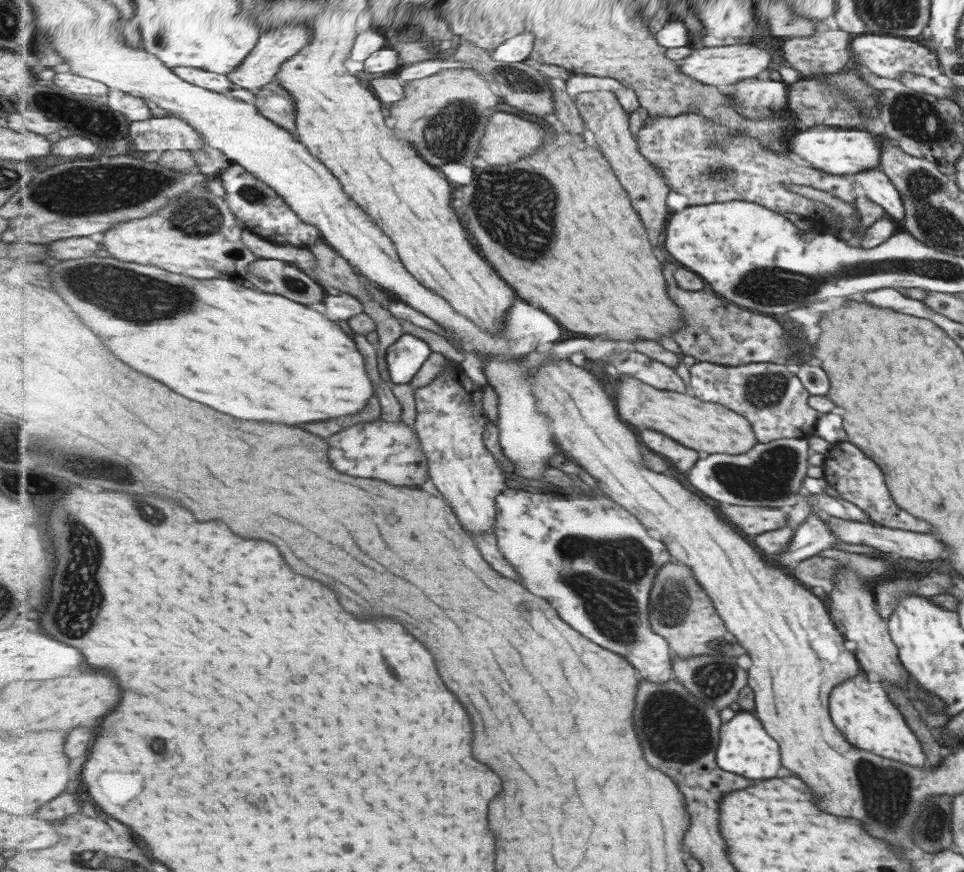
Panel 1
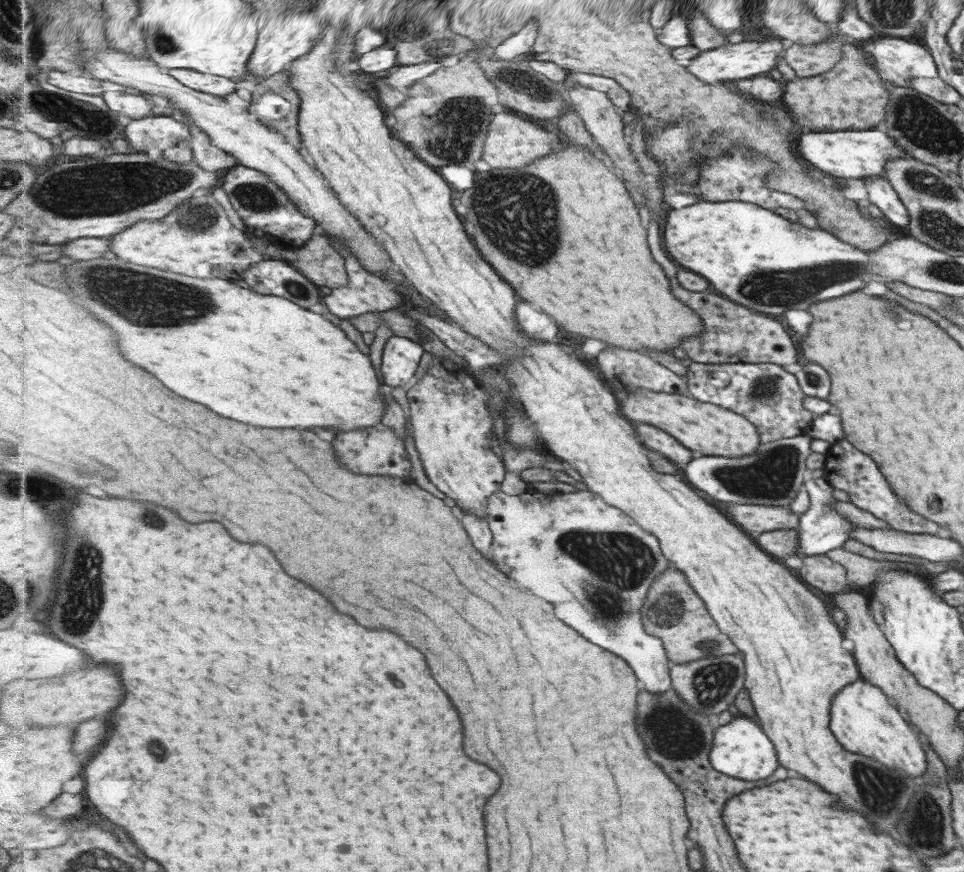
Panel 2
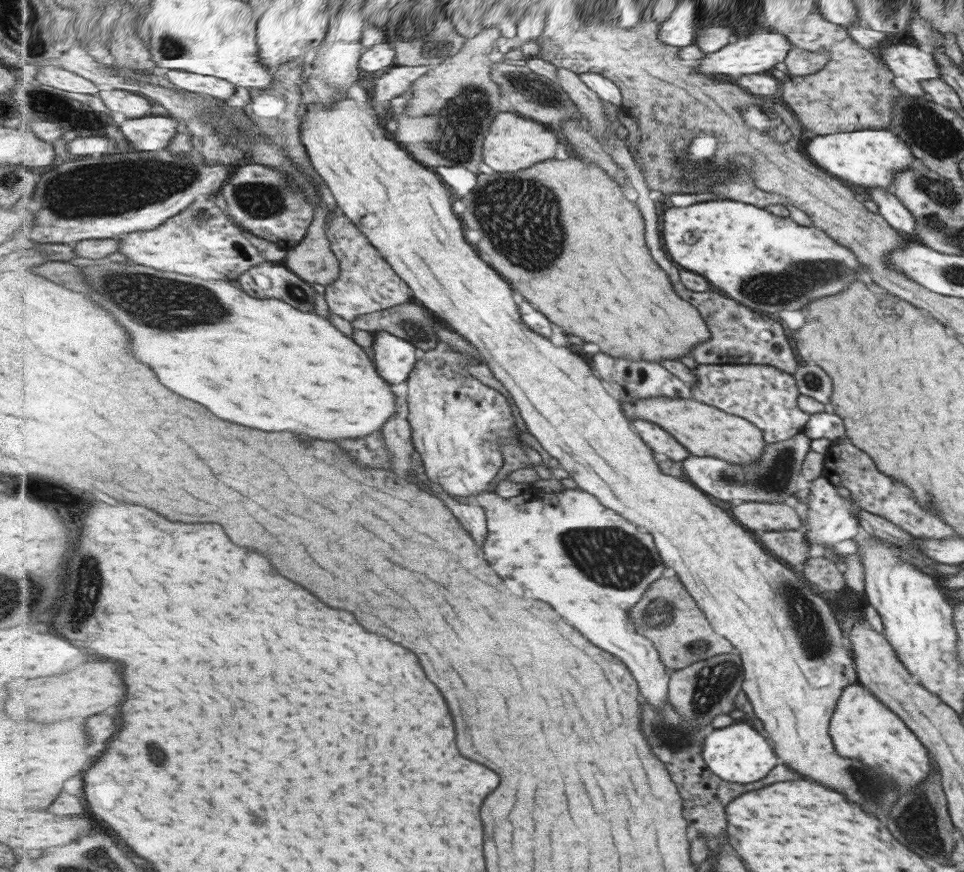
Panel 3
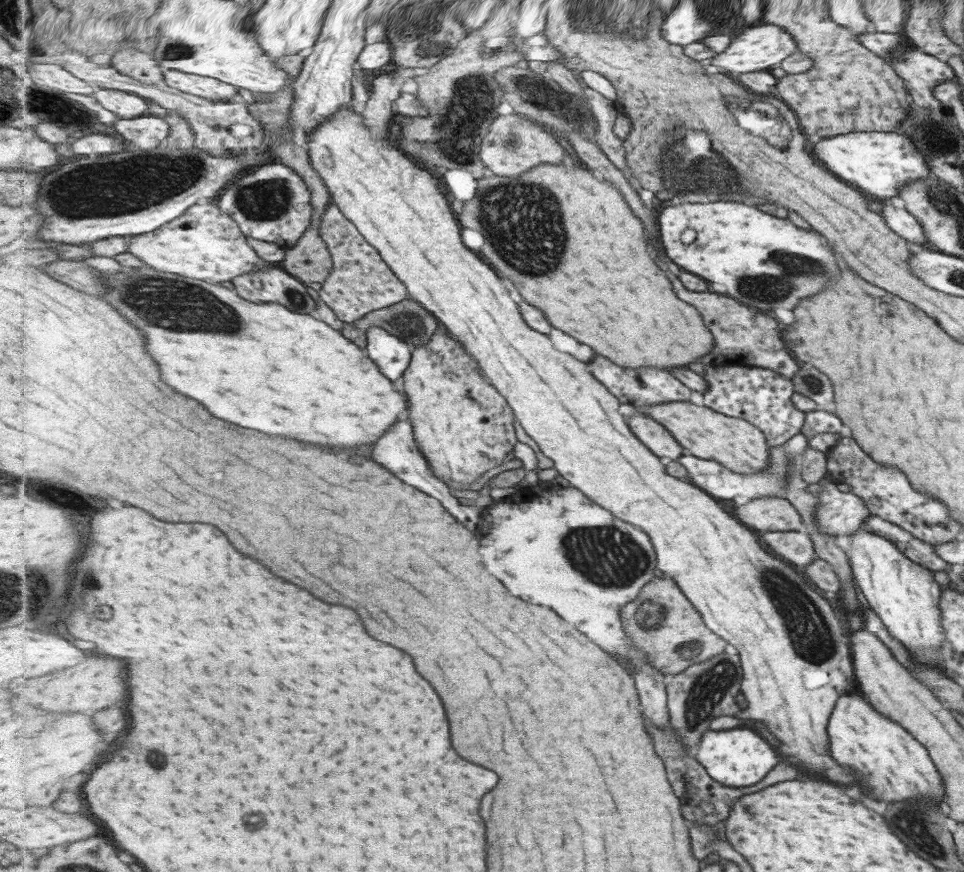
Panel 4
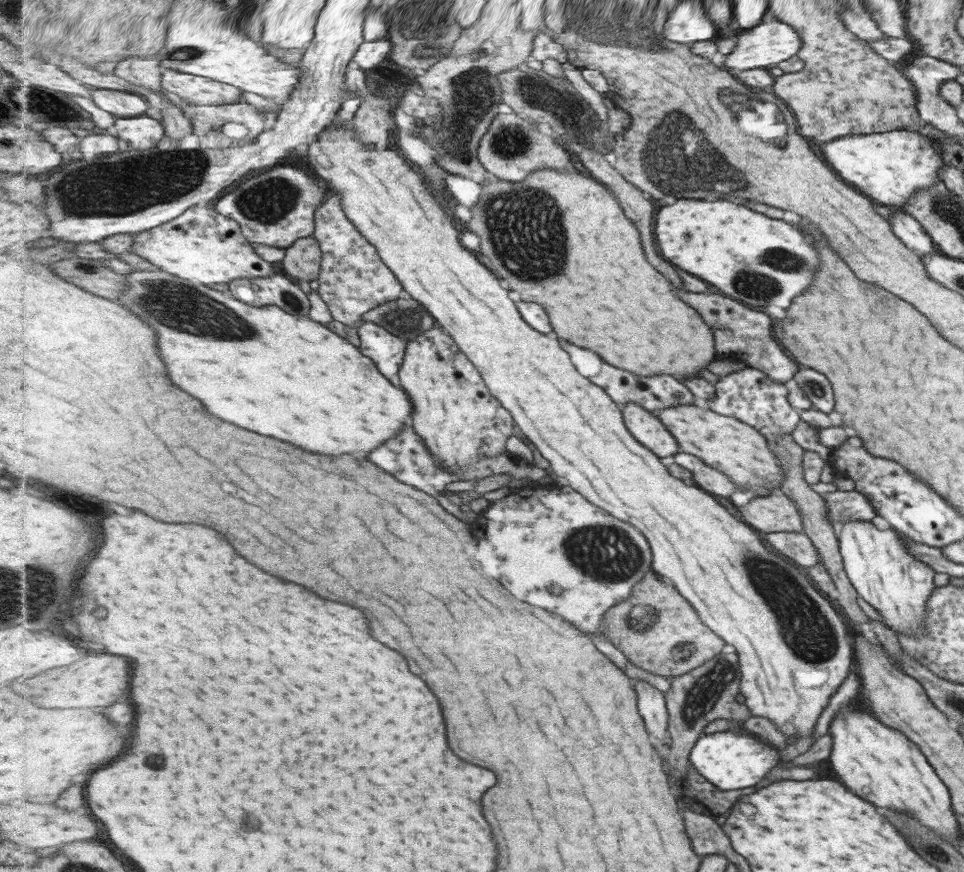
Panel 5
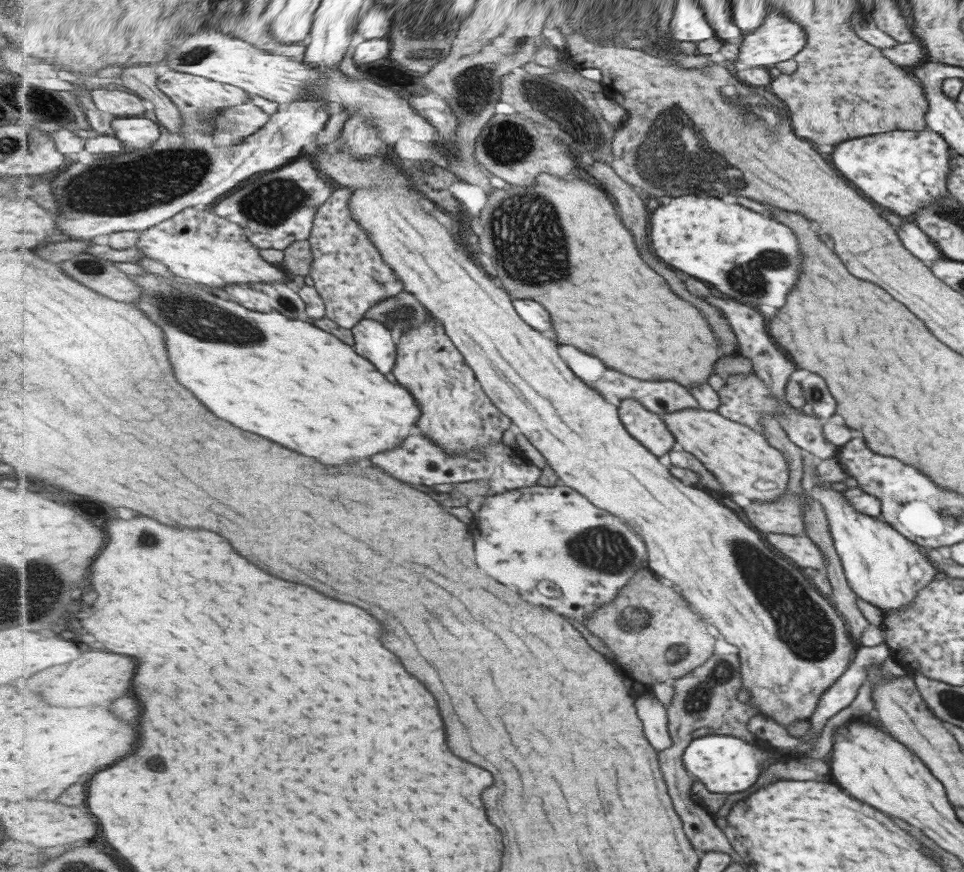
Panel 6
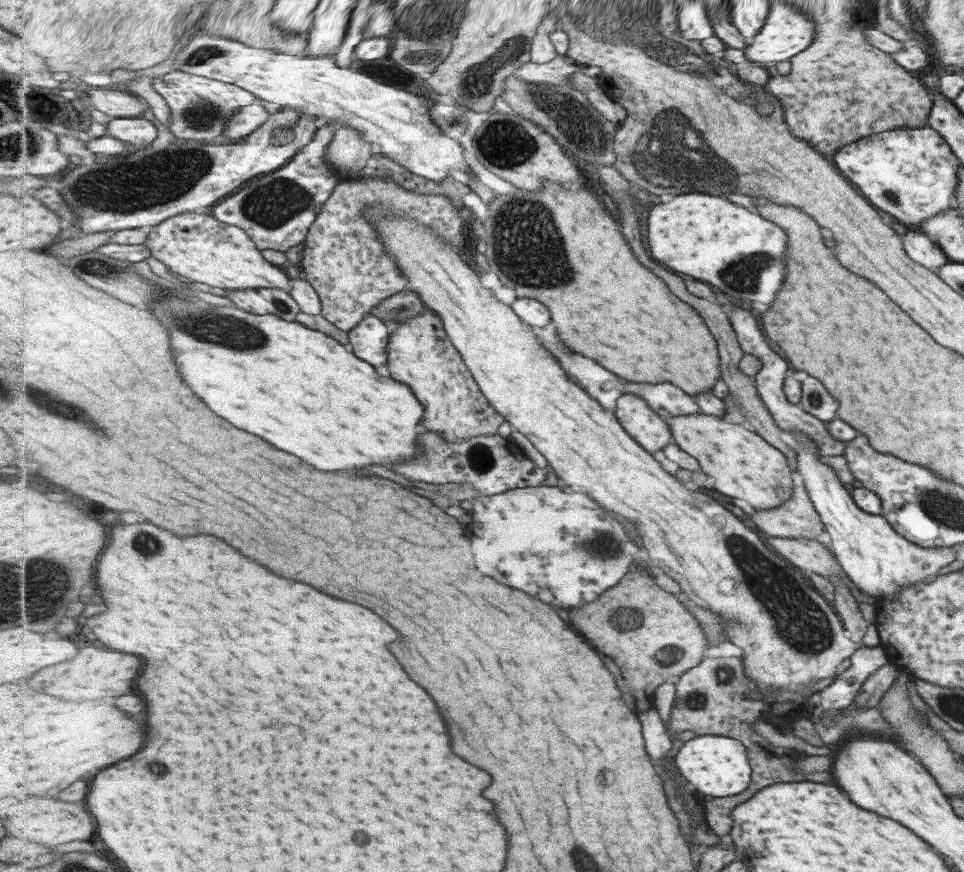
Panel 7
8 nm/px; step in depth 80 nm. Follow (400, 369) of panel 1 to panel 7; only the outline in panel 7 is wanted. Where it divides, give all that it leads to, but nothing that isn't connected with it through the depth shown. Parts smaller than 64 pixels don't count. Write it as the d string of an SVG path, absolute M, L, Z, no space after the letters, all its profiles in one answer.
M367 315L353 331L348 333L353 352L363 360L379 366L388 366L390 336L383 319Z

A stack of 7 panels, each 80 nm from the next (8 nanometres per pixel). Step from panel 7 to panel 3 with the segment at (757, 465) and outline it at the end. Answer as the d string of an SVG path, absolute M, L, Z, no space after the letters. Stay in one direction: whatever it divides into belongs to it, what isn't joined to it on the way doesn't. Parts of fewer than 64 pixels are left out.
M646 398L635 402L633 406L635 406L635 418L651 420L654 424L667 428L691 455L713 457L745 466L748 462L756 461L765 450L762 431L750 424L750 421L700 403L693 398Z

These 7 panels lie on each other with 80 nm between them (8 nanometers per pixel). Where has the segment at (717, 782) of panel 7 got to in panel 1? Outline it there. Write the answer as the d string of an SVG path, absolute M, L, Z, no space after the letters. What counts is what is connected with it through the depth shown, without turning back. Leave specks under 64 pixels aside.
M743 711L735 714L729 722L723 724L723 744L719 744L719 768L727 768L727 772L735 772L747 778L773 778L781 768L779 764L779 748L777 742L771 740L765 729L761 728L759 719L751 712Z

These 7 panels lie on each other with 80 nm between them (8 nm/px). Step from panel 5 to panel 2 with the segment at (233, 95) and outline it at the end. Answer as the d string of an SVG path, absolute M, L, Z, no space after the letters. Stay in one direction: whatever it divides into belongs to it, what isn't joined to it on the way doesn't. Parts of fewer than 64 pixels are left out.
M172 68L168 71L171 73L171 76L174 76L179 82L182 82L195 90L199 89L200 91L220 97L235 92L240 86L239 83L232 81L230 78L197 72L193 69Z

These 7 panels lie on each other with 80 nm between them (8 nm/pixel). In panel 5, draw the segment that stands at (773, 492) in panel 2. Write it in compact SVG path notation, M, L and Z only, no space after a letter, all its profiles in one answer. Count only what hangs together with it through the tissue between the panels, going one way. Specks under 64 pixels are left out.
M682 450L673 457L673 461L685 470L689 470L692 474L691 482L695 480L705 492L711 492L715 496L723 494L723 498L727 498L733 492L743 490L743 488L736 487L736 484L732 483L726 474L717 472L710 466L705 466L702 460L684 453Z

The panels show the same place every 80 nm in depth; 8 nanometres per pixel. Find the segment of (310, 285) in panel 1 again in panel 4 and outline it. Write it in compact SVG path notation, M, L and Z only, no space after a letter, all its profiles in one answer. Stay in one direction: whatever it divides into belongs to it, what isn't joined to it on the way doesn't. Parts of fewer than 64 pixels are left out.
M267 267L265 271L253 271L233 279L235 290L251 302L279 303L293 312L315 312L315 300L311 298L307 284L289 274L285 268Z

